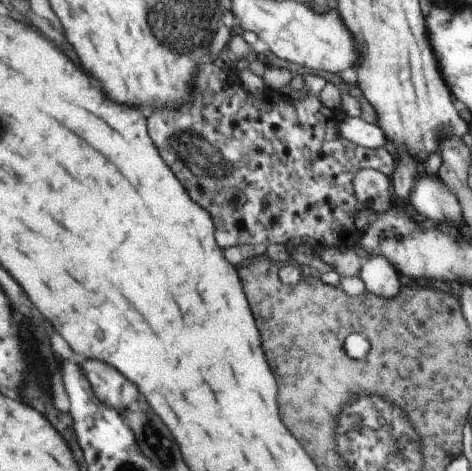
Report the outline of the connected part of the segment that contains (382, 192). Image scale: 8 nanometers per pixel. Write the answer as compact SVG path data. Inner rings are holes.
M359 169L353 177L352 189L364 210L371 210L375 214L391 206L390 179L379 171Z

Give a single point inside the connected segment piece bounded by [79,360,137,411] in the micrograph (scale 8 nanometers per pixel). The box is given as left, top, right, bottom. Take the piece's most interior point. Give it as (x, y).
(115, 391)

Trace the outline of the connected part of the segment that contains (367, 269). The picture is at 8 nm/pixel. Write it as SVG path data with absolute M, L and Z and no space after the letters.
M382 257L365 259L358 277L363 281L369 293L386 299L396 297L402 287L399 284L397 272Z

